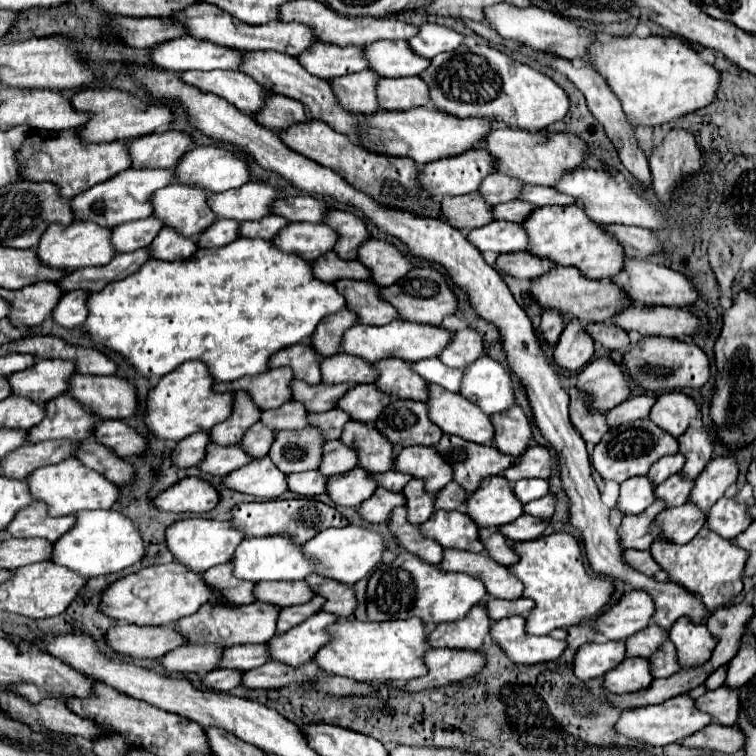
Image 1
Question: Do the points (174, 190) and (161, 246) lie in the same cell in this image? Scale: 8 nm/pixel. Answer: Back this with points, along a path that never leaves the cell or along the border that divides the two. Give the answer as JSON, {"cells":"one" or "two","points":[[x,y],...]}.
{"cells":"two","points":[[164,227],[169,227],[173,230],[176,230],[177,234],[180,234],[185,238],[196,240]]}

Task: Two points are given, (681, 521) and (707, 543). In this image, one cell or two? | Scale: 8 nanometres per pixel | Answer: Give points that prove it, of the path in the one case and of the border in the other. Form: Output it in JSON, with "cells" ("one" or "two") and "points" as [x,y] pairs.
{"cells":"two","points":[[657,538],[683,545],[690,542],[699,533],[699,530],[704,527]]}

